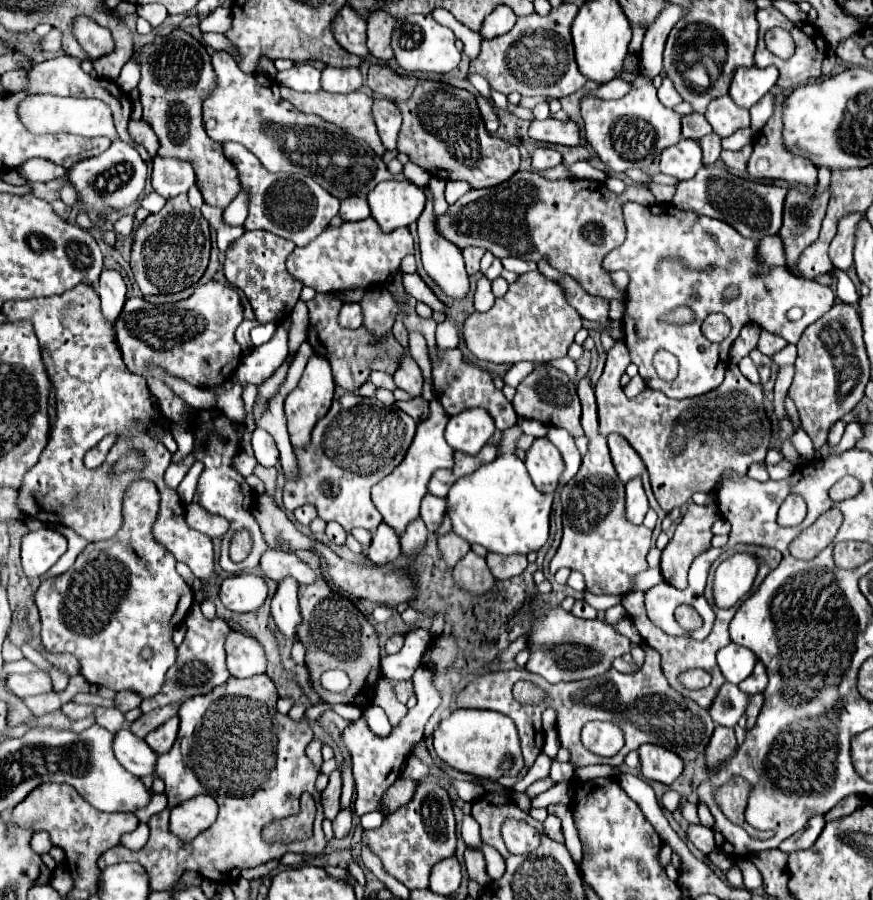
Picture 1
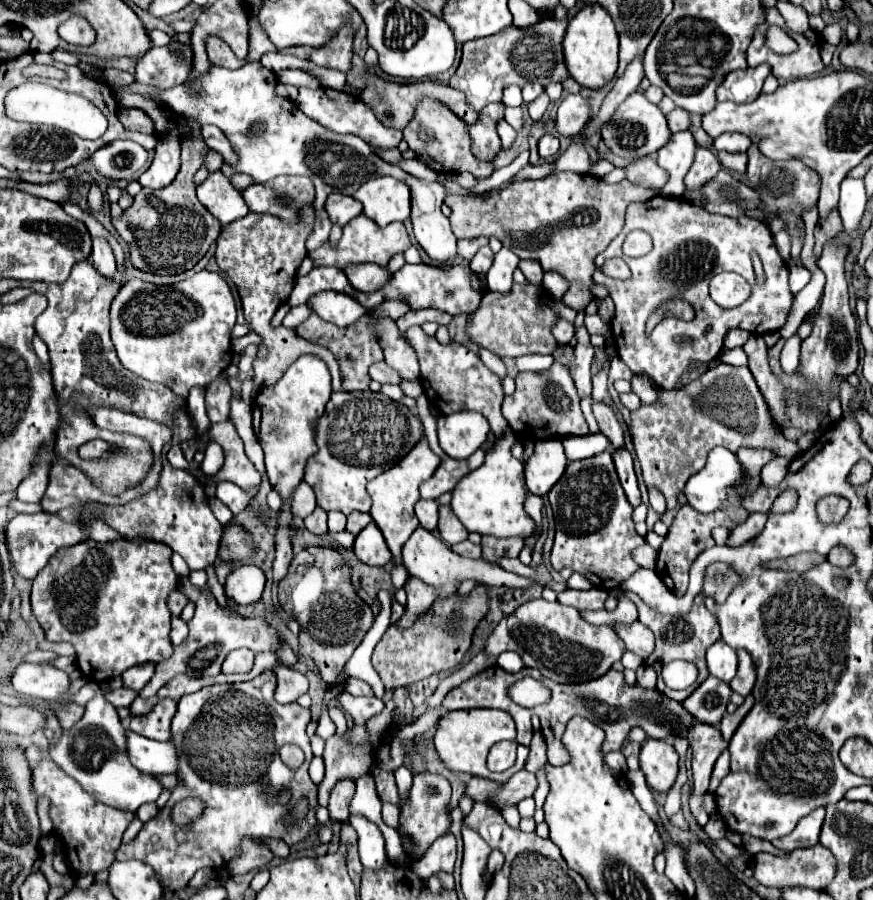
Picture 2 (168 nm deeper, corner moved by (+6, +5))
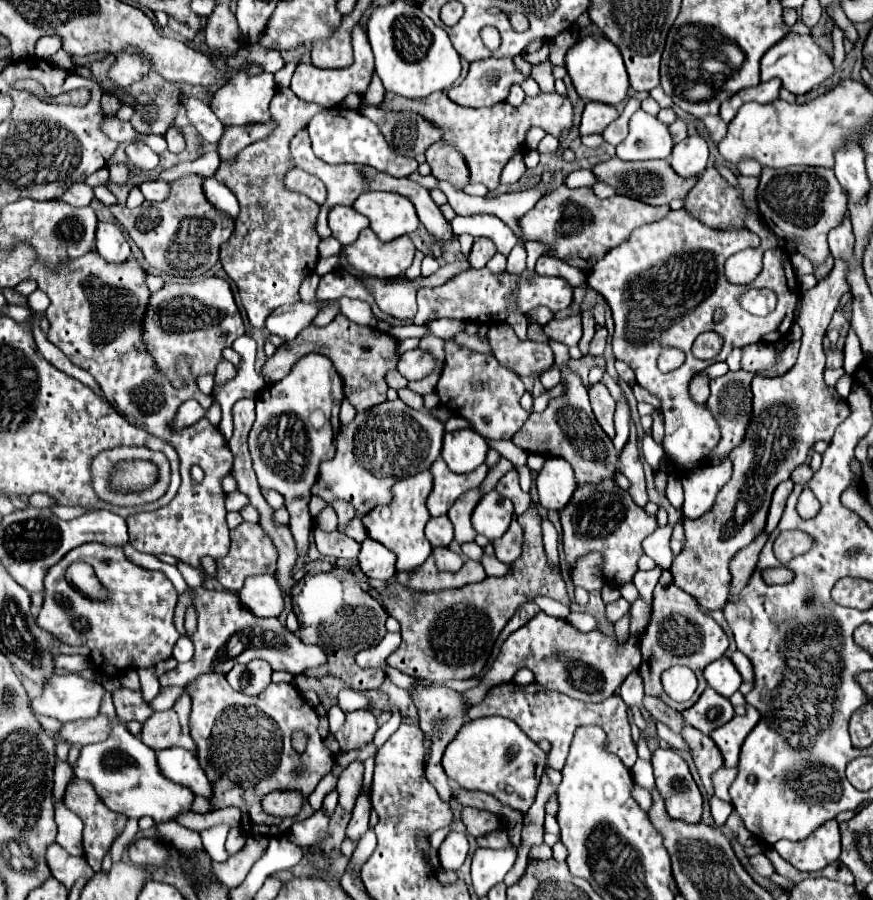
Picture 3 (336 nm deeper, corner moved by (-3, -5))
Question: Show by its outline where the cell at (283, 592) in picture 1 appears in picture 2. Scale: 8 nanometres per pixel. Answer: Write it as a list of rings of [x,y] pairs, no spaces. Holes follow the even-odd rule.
[[[304,355],[290,365],[290,369],[282,375],[282,379],[276,385],[262,389],[256,395],[254,405],[252,405],[252,417],[254,417],[252,427],[258,437],[258,443],[264,449],[266,473],[270,477],[272,487],[286,501],[280,511],[280,527],[276,533],[276,559],[274,559],[274,571],[272,571],[274,583],[280,583],[288,575],[288,567],[292,559],[290,495],[296,489],[296,485],[302,481],[306,459],[318,451],[314,443],[314,429],[316,429],[316,421],[324,413],[330,393],[332,393],[330,371],[326,363],[316,355]]]

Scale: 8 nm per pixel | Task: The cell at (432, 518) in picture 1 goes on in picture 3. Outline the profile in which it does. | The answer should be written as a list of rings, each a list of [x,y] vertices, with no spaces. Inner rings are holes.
[[[449,517],[429,519],[425,527],[425,535],[433,547],[449,547],[449,543],[453,541],[453,525]]]

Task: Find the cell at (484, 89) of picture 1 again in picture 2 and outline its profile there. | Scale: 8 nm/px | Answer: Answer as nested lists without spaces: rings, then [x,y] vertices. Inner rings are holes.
[[[500,119],[500,121],[498,121],[496,131],[498,131],[500,139],[502,139],[502,147],[510,147],[510,145],[512,145],[512,141],[514,141],[514,137],[516,137],[516,131],[514,131],[514,129],[504,121],[504,119]]]

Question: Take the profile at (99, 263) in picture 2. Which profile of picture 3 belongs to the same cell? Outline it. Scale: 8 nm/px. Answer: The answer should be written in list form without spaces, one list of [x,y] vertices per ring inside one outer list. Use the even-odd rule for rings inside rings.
[[[111,221],[97,223],[95,245],[97,245],[97,251],[103,255],[103,259],[109,263],[123,263],[131,257],[131,249],[123,231]]]

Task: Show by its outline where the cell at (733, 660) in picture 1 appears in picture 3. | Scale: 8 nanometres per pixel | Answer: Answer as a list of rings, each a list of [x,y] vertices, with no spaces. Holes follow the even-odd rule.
[[[727,655],[709,663],[709,667],[705,667],[703,671],[703,677],[709,683],[709,687],[719,691],[719,695],[723,697],[731,697],[741,685],[741,675]]]

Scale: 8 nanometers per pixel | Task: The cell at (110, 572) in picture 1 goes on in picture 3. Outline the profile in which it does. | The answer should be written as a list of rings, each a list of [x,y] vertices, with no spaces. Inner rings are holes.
[[[85,543],[85,547],[69,551],[69,555],[45,575],[45,601],[37,625],[67,645],[87,645],[97,671],[103,675],[117,675],[123,669],[149,667],[171,657],[171,649],[179,639],[173,625],[175,603],[177,591],[163,573],[131,563],[123,547]],[[75,561],[85,561],[95,569],[95,575],[109,591],[107,601],[91,601],[65,581],[65,571]]]

